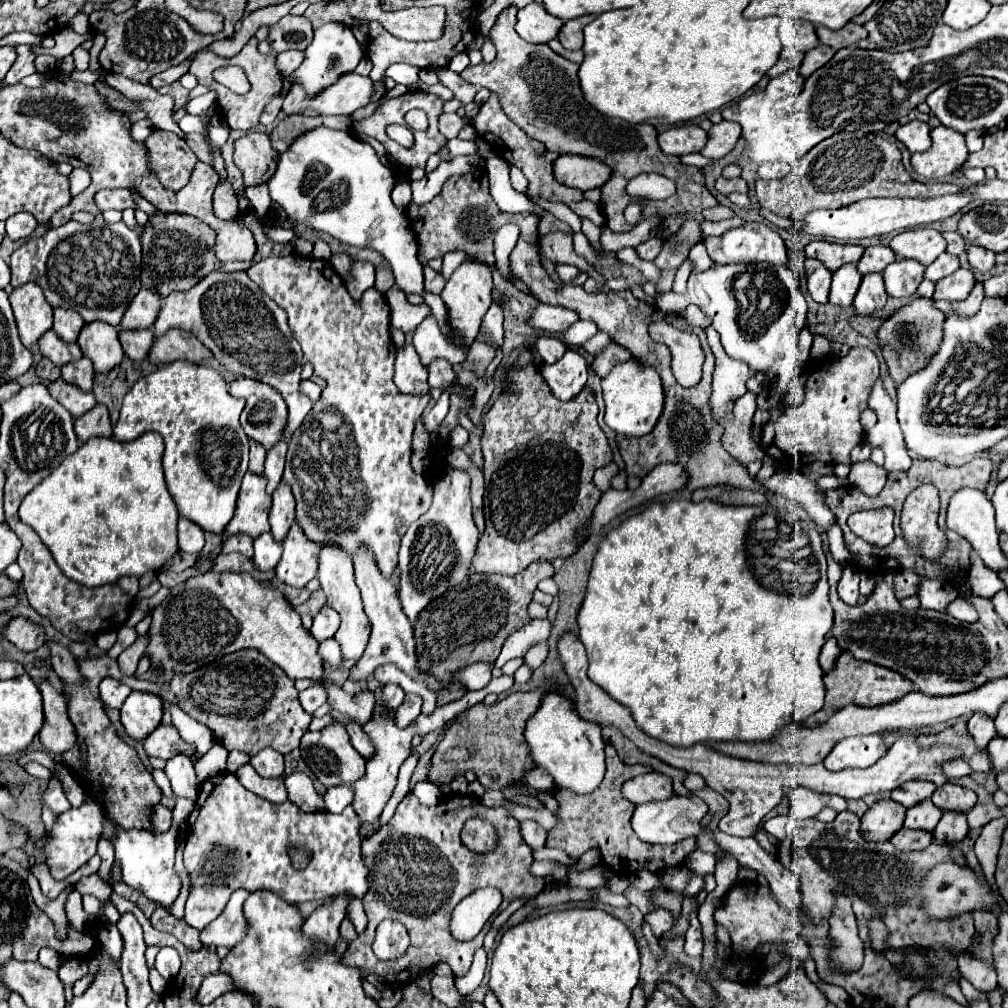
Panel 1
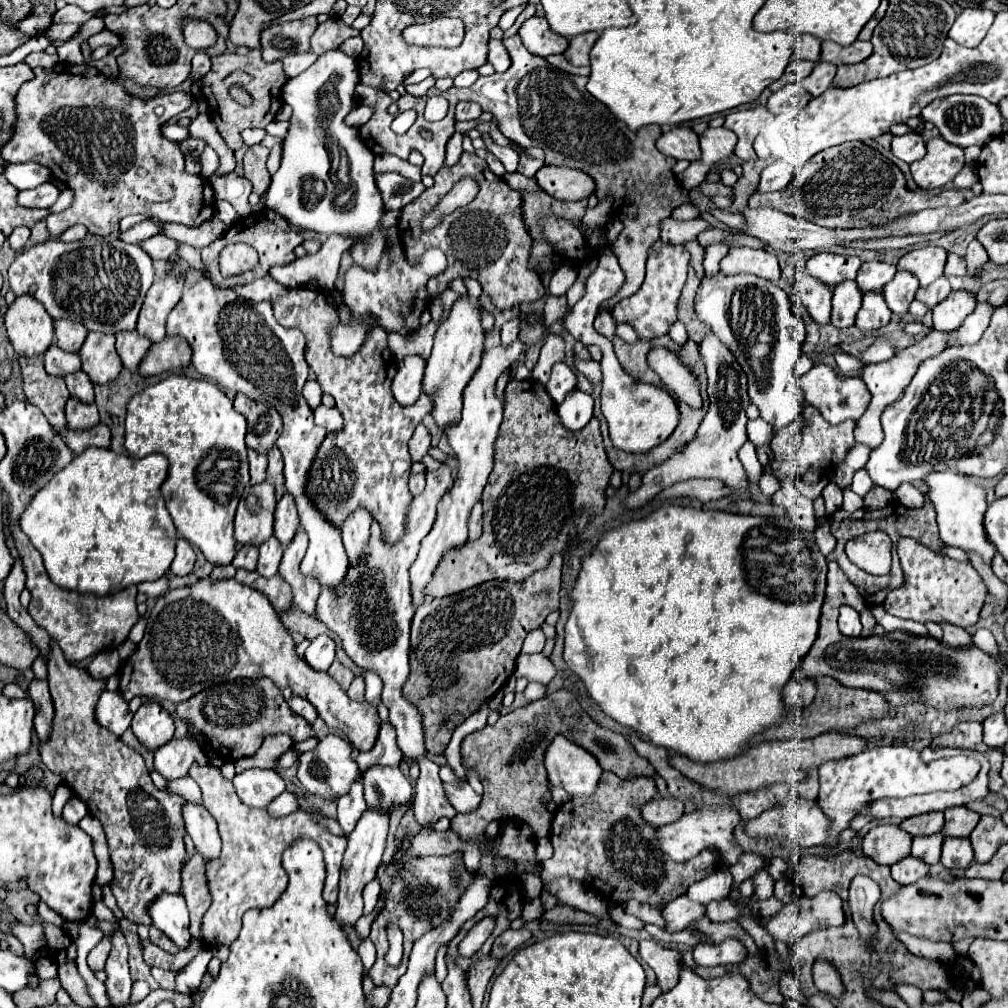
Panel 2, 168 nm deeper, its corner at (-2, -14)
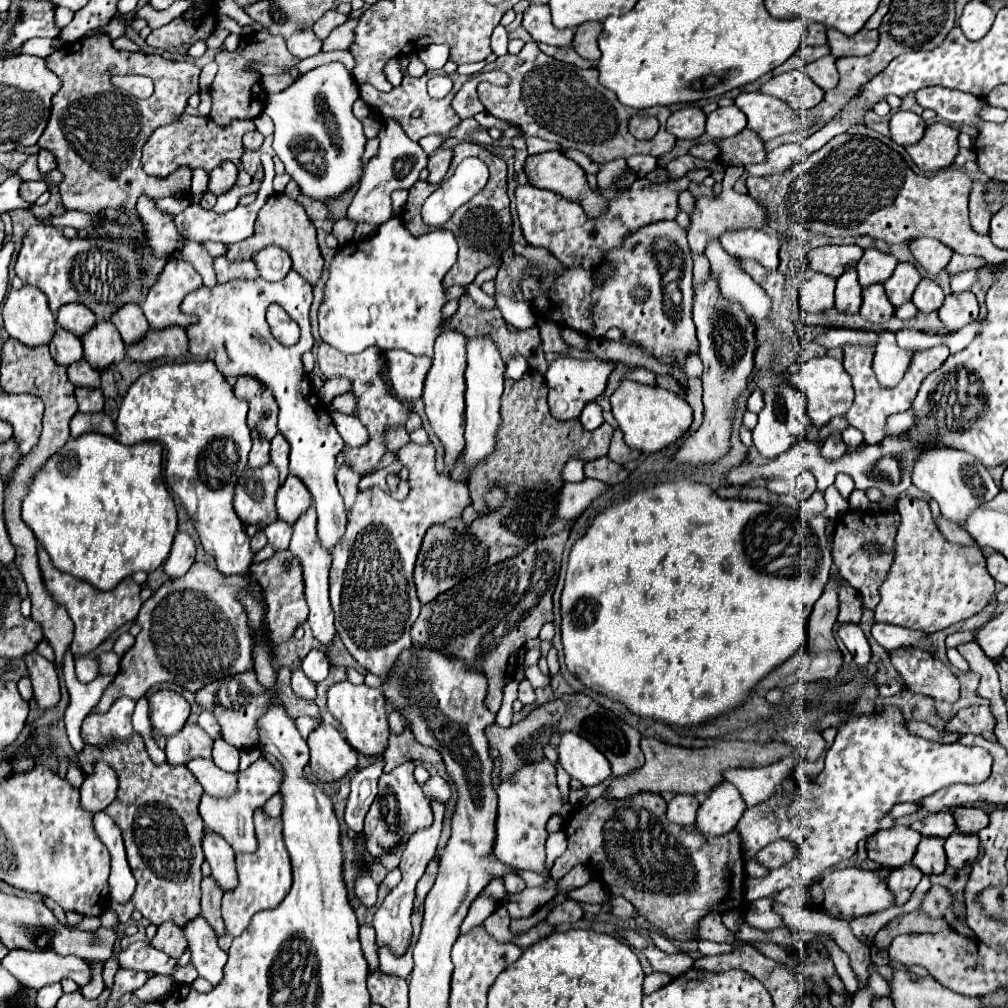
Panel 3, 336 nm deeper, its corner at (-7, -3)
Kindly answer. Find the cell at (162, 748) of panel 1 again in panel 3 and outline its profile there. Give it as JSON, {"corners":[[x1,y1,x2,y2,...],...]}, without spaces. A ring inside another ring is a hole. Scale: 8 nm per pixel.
{"corners":[[186,724,178,734,168,738,166,758,174,766,194,758,210,758,212,744,214,740,198,724]]}

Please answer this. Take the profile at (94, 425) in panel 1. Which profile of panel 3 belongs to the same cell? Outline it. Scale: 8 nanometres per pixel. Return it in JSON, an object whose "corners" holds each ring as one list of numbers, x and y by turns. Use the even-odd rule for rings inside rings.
{"corners":[[104,412,98,414,74,414,74,418,70,420,70,434,72,438,84,434,84,432,98,432,98,434,106,434,106,436,114,436,116,428,110,416,106,416]]}

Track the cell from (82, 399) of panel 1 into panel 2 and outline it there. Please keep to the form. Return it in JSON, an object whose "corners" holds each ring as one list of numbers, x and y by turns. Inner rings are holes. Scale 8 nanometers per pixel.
{"corners":[[71,397,65,405,67,429,91,429,99,423,99,411,95,403,81,403,79,399]]}

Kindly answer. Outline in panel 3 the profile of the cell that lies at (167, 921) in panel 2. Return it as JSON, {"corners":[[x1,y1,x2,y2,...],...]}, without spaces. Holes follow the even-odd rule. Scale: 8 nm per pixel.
{"corners":[[204,918,192,920,188,928,184,928,184,936,188,938,188,946,192,950,192,964,212,986,224,978,224,966,228,962,228,954,218,948,216,934,208,926]]}

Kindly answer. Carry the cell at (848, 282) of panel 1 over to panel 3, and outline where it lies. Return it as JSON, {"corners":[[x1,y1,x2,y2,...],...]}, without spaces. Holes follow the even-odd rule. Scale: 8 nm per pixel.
{"corners":[[848,268,840,278,836,278,836,304,834,308,842,314,858,314,862,304,862,286,858,284,856,268]]}

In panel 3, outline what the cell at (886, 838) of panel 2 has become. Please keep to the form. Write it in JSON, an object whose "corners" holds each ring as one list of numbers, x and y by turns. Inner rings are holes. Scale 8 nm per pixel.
{"corners":[[894,826,890,830,880,830,866,840,868,858,886,868,900,868,908,864,916,852,922,838,906,826]]}

